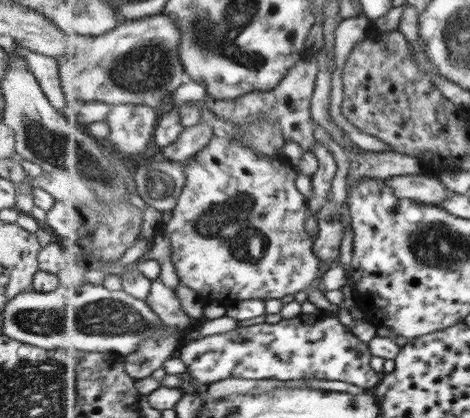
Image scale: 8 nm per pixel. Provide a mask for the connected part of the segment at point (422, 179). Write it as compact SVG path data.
M427 173L420 175L402 175L385 179L385 184L393 188L398 198L410 198L420 203L440 204L444 199L451 197L452 192Z

